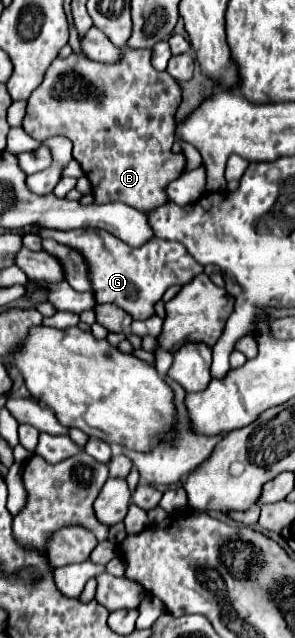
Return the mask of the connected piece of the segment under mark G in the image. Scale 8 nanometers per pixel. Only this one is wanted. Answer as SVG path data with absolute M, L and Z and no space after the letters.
M44 229L40 235L76 247L90 265L90 281L96 303L114 303L124 311L128 311L134 321L146 321L152 315L156 315L154 305L162 299L168 287L188 283L192 281L192 277L204 271L204 267L196 263L192 255L188 255L188 249L182 243L160 237L154 237L144 247L134 249L102 229L72 229L72 231Z

